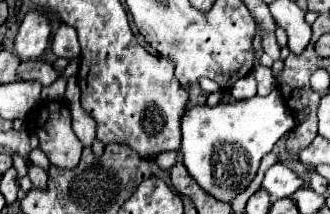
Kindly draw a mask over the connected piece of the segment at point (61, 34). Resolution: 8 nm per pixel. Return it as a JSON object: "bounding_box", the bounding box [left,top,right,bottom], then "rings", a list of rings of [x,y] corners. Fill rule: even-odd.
{"bounding_box":[51,25,79,59],"rings":[[[61,25],[53,35],[51,47],[55,55],[71,59],[75,53],[79,53],[79,41],[77,41],[75,29],[71,29],[69,25]]]}

